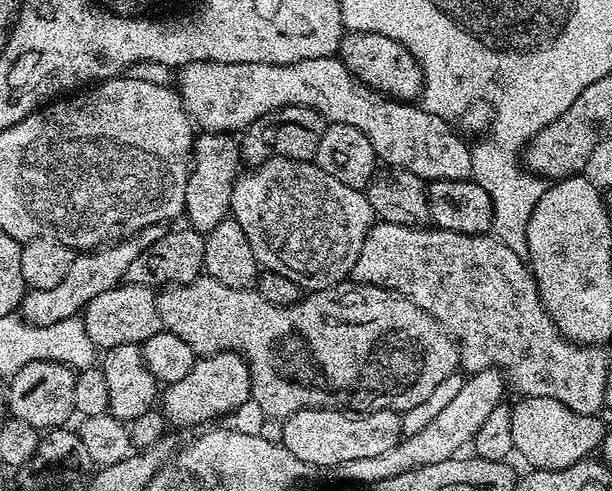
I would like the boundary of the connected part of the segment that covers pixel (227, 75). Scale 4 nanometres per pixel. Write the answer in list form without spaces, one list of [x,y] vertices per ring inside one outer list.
[[[339,55],[327,56],[326,58],[306,58],[306,62],[290,62],[289,64],[271,64],[270,62],[210,62],[209,60],[199,60],[198,62],[190,62],[189,64],[184,65],[183,68],[175,73],[175,76],[177,84],[175,84],[175,87],[179,91],[180,99],[184,101],[184,109],[187,110],[189,117],[191,117],[199,127],[201,124],[202,127],[200,128],[203,129],[204,132],[236,134],[245,128],[249,128],[258,118],[270,114],[274,110],[285,108],[286,106],[306,106],[307,108],[318,110],[318,112],[324,116],[324,119],[331,123],[354,126],[358,130],[362,130],[362,134],[366,134],[366,138],[370,138],[370,142],[374,146],[377,157],[379,157],[387,167],[410,170],[410,174],[418,174],[425,182],[434,180],[466,180],[472,175],[472,149],[469,141],[464,141],[463,138],[448,125],[451,123],[449,123],[445,117],[439,116],[438,114],[430,114],[419,103],[393,99],[391,96],[385,95],[383,92],[377,92],[371,86],[363,84],[362,81],[357,80],[350,70],[347,69],[340,60]]]

